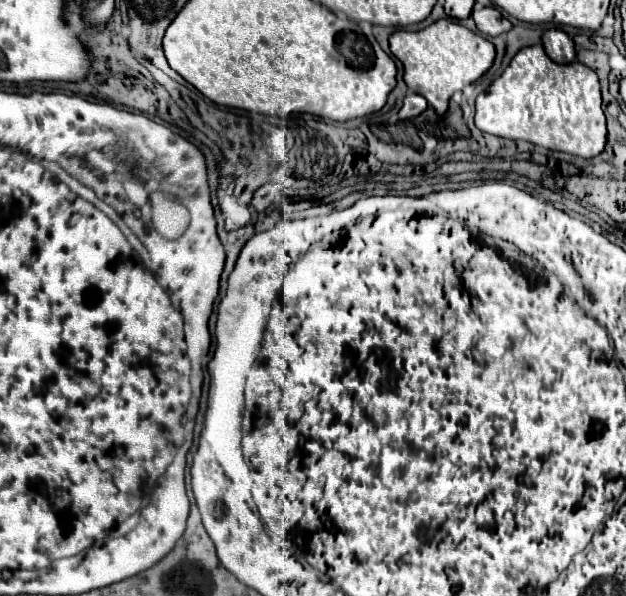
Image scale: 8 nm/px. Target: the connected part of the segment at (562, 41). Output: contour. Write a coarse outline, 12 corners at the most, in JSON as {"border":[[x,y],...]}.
{"border":[[550,28],[542,44],[558,64],[576,58],[574,42],[566,32]]}

